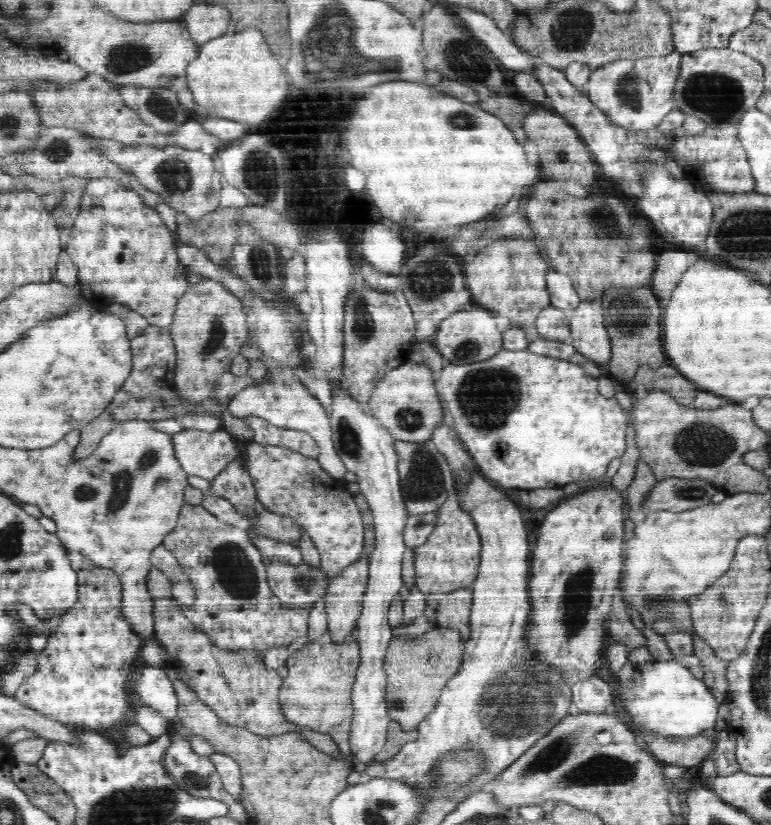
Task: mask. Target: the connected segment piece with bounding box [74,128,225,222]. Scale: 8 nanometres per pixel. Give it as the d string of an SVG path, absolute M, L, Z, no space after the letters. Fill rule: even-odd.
M83 128L74 130L83 142L87 142L90 150L98 152L110 162L134 171L142 183L148 185L148 189L164 197L164 201L168 202L179 214L183 214L188 222L200 222L219 210L220 194L225 182L224 173L216 170L212 157L208 154L200 150L184 148L178 144L170 144L164 148L150 146L128 148L122 146L122 143L117 140L91 134L89 130L83 130Z

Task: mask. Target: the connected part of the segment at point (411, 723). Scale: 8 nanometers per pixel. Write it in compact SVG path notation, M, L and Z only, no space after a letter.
M433 627L417 635L393 636L387 644L381 665L386 672L386 704L388 704L388 716L398 721L404 730L418 727L438 704L440 698L440 690L444 688L446 680L456 672L456 666L460 664L460 652L462 652L462 644L460 644L459 634L456 630Z

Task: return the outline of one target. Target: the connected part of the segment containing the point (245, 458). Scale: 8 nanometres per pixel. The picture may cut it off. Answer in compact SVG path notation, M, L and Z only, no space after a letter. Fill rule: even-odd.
M185 429L175 434L175 449L177 458L189 475L196 475L213 482L220 474L227 472L231 465L249 472L250 458L247 442L235 439L227 432L208 434L202 430Z

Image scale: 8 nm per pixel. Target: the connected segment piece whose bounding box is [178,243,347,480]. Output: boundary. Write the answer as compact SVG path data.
M179 244L179 257L186 266L187 271L223 282L234 293L242 306L256 319L255 346L266 360L267 373L262 382L250 383L244 386L229 409L234 416L246 419L247 417L260 417L274 426L285 429L296 429L306 431L317 442L320 447L318 462L321 470L332 479L343 479L346 468L336 453L332 438L330 414L322 406L322 402L305 383L300 369L307 369L306 358L302 355L302 334L306 330L307 318L302 312L298 300L284 299L279 297L268 297L268 294L260 293L252 287L252 283L236 273L230 265L216 263L208 257L203 250Z

